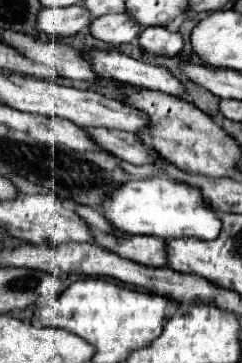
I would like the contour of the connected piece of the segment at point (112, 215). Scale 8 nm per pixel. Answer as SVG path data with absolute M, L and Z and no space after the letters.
M167 178L129 180L105 198L101 214L117 230L127 234L149 234L167 240L183 236L213 240L221 232L221 218L209 204L203 202L201 190L195 186L181 186L181 182L169 182Z

